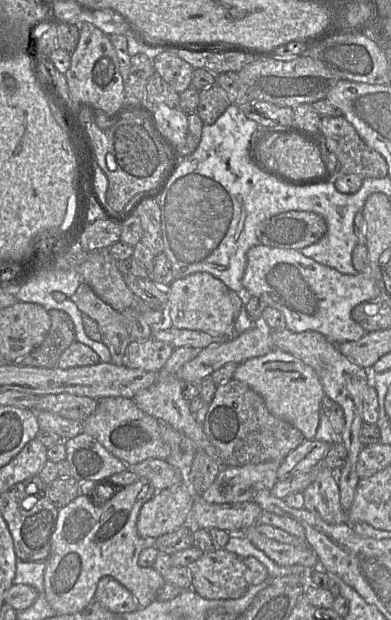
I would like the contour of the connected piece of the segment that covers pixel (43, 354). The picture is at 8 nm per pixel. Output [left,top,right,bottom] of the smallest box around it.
[17,309,75,368]

